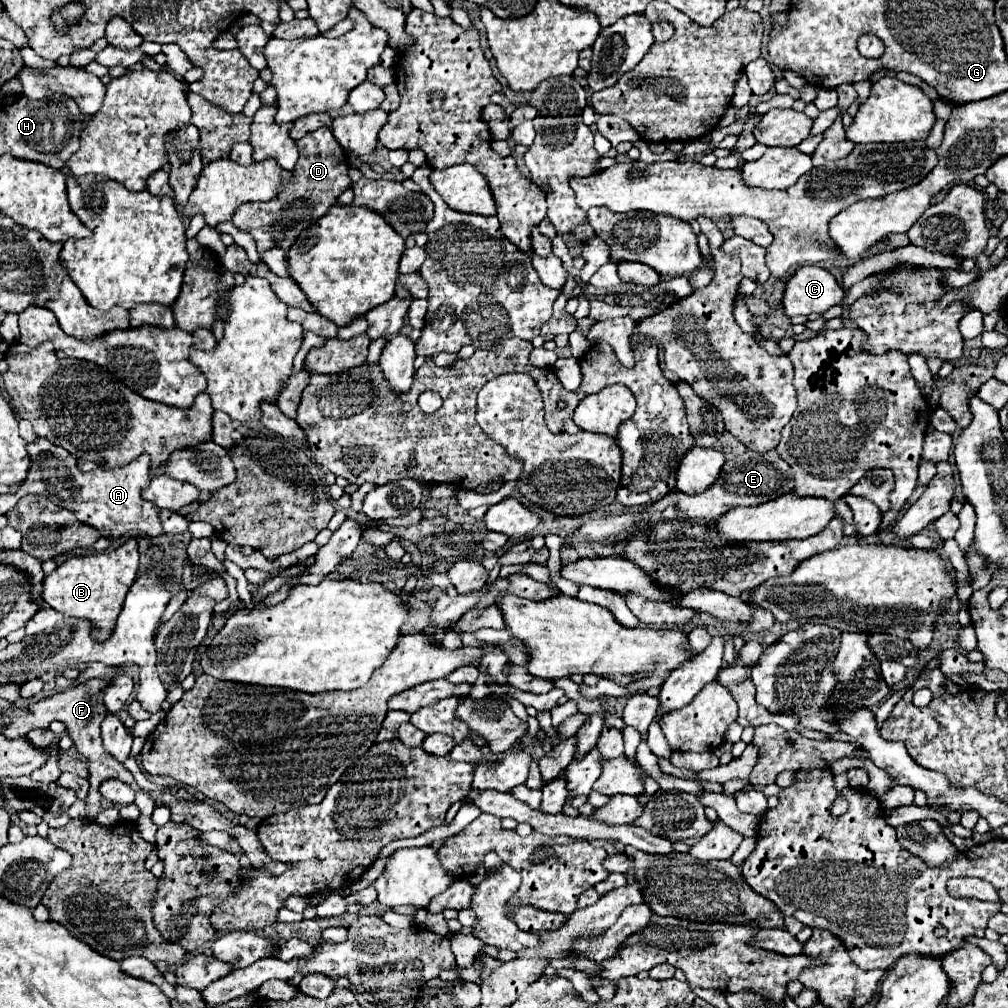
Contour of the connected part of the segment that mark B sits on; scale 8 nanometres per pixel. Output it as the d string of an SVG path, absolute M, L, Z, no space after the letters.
M130 537L114 551L68 557L44 579L42 599L46 601L48 607L62 611L66 617L74 615L80 619L88 619L96 631L94 637L104 641L116 623L116 615L120 613L124 595L128 593L128 587L134 583L136 573L138 573L138 543L134 537Z

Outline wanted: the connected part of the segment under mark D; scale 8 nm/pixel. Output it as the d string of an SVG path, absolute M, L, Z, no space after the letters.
M320 127L296 143L300 157L294 167L294 181L288 183L284 191L276 195L276 199L266 203L242 203L232 215L232 223L256 239L258 253L264 253L272 247L288 251L300 233L312 227L324 213L328 213L328 209L336 205L342 191L352 185L348 177L348 157L328 127Z

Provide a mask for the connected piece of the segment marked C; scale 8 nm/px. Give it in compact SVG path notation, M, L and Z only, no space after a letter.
M806 265L790 277L784 293L784 309L788 317L824 313L832 305L842 303L842 299L844 289L830 271Z

